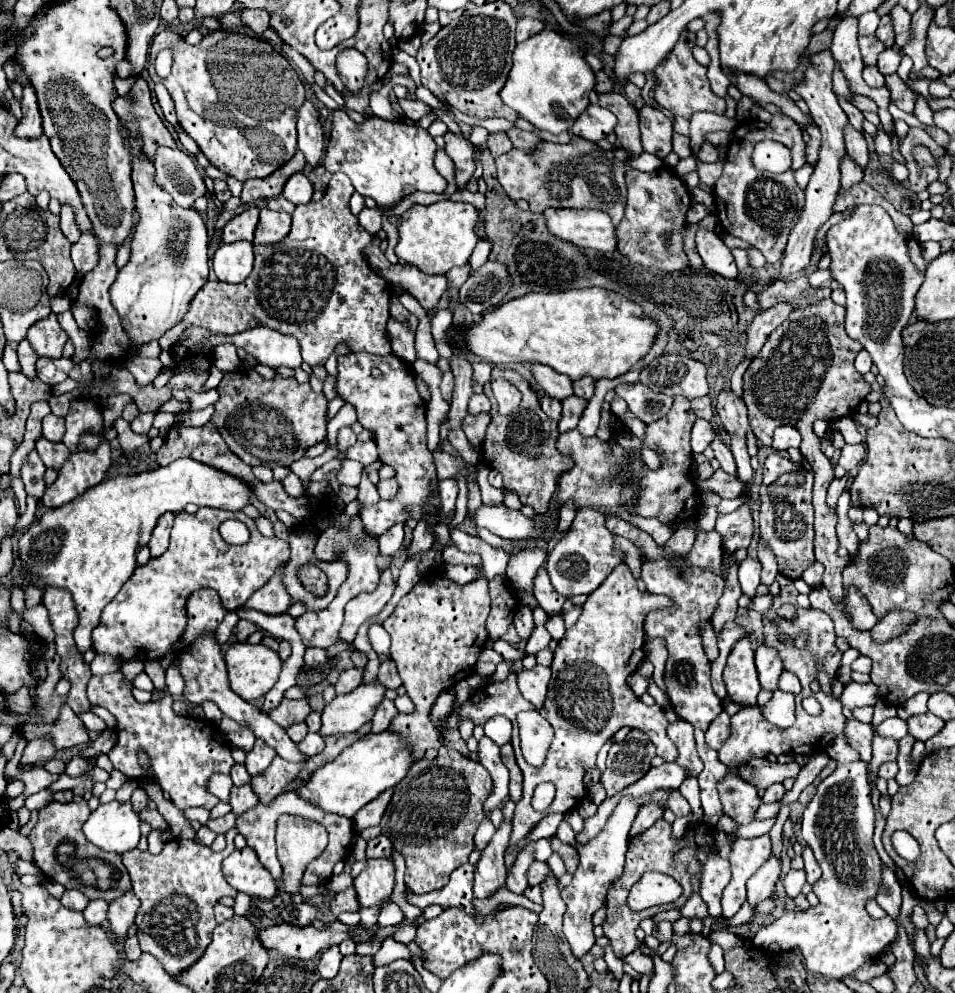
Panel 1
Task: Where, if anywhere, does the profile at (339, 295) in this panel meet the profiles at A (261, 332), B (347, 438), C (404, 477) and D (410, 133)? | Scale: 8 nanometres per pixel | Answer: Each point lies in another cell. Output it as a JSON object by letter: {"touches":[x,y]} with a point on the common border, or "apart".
{"A":{"touches":[270,329]},"B":"apart","C":{"touches":[370,353]},"D":{"touches":[348,179]}}

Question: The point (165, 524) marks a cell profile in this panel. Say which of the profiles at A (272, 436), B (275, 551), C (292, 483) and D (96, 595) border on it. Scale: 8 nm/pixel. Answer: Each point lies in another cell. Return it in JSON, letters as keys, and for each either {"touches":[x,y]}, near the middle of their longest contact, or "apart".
{"A":"apart","B":{"touches":[169,540]},"C":"apart","D":{"touches":[157,523]}}

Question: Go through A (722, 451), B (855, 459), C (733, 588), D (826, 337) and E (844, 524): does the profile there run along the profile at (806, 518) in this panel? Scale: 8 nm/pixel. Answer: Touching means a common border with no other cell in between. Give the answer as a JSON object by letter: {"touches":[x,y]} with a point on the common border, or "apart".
{"A":"apart","B":"apart","C":"apart","D":{"touches":[813,514]},"E":"apart"}

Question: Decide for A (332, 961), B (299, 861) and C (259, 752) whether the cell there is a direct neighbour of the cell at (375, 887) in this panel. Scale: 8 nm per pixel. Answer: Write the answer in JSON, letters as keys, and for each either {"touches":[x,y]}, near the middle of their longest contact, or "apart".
{"A":"apart","B":"apart","C":"apart"}

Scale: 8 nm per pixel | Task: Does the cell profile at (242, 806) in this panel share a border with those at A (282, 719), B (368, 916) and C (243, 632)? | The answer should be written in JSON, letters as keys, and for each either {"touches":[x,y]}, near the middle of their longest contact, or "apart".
{"A":"apart","B":"apart","C":"apart"}

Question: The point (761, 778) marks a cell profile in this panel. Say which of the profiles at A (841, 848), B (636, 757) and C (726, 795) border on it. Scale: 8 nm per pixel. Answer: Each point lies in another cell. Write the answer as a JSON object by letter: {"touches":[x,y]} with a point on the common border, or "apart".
{"A":"apart","B":"apart","C":{"touches":[747,781]}}

